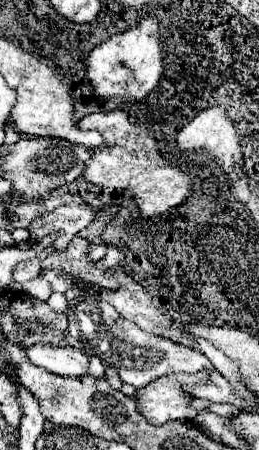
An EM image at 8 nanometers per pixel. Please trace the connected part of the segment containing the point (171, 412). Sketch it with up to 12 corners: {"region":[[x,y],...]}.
{"region":[[175,374],[149,382],[131,396],[155,426],[193,420],[197,410],[181,384],[207,374]]}

